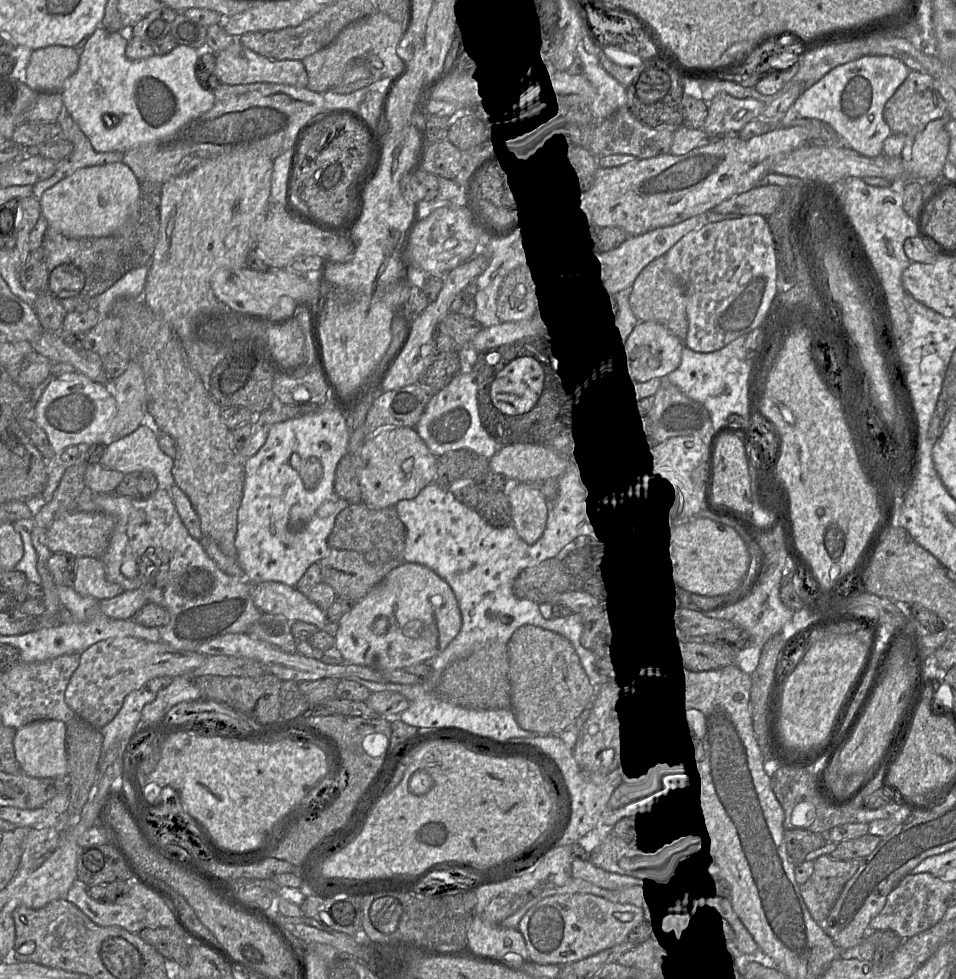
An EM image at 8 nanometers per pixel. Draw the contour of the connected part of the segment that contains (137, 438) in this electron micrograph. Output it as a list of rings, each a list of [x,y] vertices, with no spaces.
[[[152,419],[142,423],[131,434],[110,443],[105,447],[105,452],[98,464],[104,468],[118,470],[123,474],[131,472],[151,473],[157,480],[157,490],[168,490],[175,485],[173,477],[174,458],[170,458],[165,452],[161,450],[157,440],[157,432]]]

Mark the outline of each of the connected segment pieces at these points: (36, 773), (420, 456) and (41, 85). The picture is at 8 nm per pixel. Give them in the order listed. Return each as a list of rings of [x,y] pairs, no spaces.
[[[41,720],[16,731],[14,753],[22,773],[35,778],[67,775],[66,727],[60,720]]]
[[[383,427],[363,445],[359,455],[359,485],[362,503],[371,509],[395,506],[401,500],[415,498],[427,485],[434,483],[437,471],[437,457],[431,453],[415,428]]]
[[[52,45],[32,50],[25,68],[25,85],[37,93],[59,93],[78,65],[79,53],[73,47]]]

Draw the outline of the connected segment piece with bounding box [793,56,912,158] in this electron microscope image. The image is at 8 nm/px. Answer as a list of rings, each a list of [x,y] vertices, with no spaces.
[[[864,56],[832,69],[802,93],[793,105],[801,117],[829,124],[854,151],[866,157],[877,157],[883,153],[885,139],[892,134],[884,120],[884,106],[911,71],[893,57]]]

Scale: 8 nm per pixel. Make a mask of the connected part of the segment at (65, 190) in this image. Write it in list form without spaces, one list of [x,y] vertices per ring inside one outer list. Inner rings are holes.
[[[123,162],[89,166],[76,170],[47,189],[40,198],[48,226],[71,238],[118,235],[137,212],[141,182]]]

